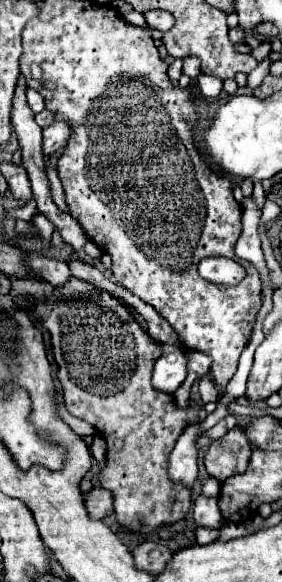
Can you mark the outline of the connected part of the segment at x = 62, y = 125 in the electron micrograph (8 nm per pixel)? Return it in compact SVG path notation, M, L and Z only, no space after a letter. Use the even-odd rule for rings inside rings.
M55 121L53 125L43 129L43 151L45 155L55 153L57 149L63 149L71 137L73 129L67 121Z

